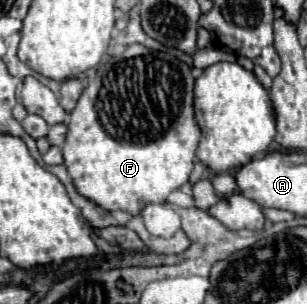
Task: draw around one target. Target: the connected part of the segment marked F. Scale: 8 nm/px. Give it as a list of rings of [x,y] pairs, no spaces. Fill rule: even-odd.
[[[130,44],[120,56],[112,56],[96,70],[94,80],[82,92],[70,118],[62,148],[64,164],[78,194],[94,200],[104,210],[124,210],[136,216],[144,204],[166,202],[170,192],[190,180],[202,130],[194,118],[194,76],[190,66],[176,56],[150,50],[142,44]]]

